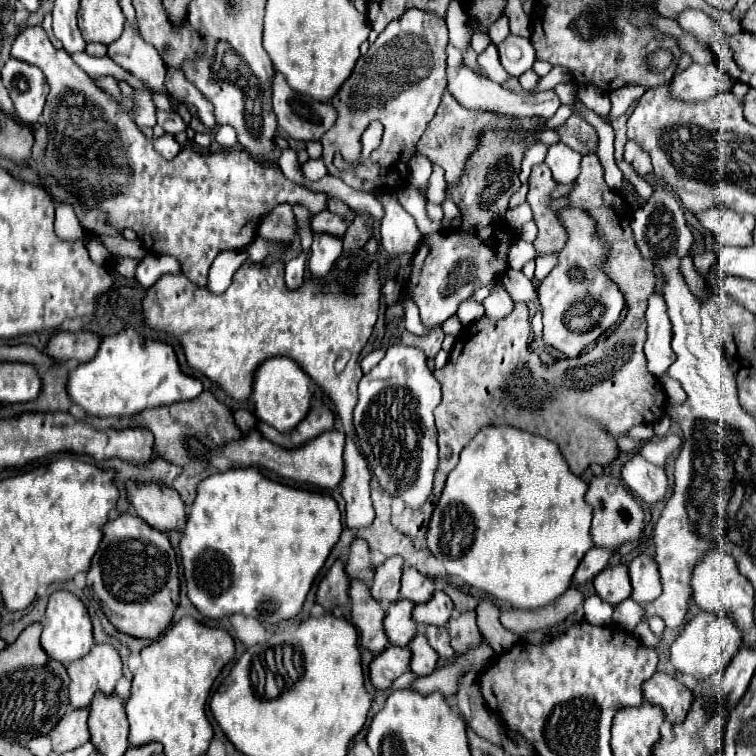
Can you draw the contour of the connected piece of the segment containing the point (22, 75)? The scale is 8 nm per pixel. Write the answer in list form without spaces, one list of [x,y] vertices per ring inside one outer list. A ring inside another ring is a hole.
[[[10,58],[2,68],[2,84],[14,102],[18,122],[24,126],[34,126],[40,122],[40,114],[50,90],[42,70]]]

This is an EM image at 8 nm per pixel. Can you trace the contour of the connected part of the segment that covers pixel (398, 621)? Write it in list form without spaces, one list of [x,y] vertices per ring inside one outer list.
[[[398,600],[392,602],[386,608],[384,616],[384,632],[394,646],[406,646],[414,634],[416,634],[416,624],[412,620],[412,608],[414,602],[410,600]]]

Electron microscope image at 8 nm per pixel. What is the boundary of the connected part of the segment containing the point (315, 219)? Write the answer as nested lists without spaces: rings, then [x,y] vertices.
[[[322,210],[316,216],[312,216],[312,230],[314,232],[328,232],[328,234],[334,234],[340,238],[340,236],[344,236],[346,228],[348,226],[344,224],[344,220],[338,214],[332,214],[328,210]]]

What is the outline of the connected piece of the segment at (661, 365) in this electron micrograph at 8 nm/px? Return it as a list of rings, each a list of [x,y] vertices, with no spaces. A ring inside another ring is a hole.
[[[652,294],[648,312],[646,312],[646,322],[648,322],[648,340],[644,346],[646,358],[648,358],[648,370],[656,378],[666,378],[666,370],[674,364],[676,354],[672,352],[672,324],[666,312],[666,302],[662,296]]]

